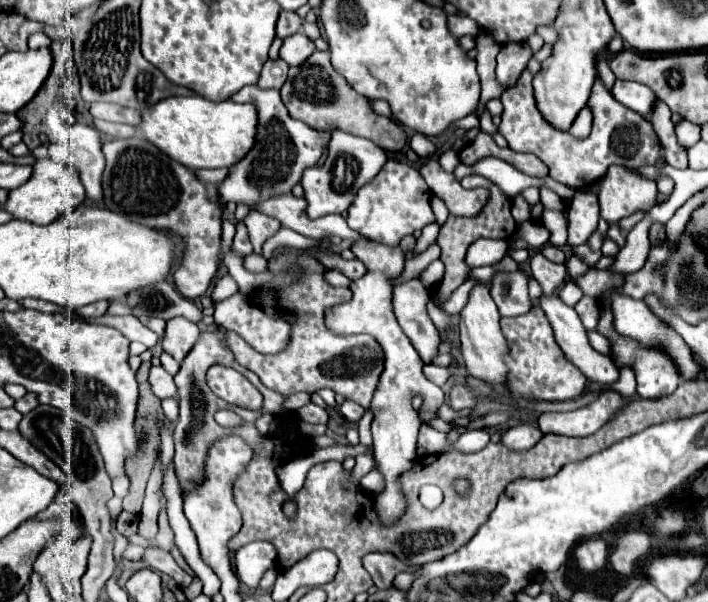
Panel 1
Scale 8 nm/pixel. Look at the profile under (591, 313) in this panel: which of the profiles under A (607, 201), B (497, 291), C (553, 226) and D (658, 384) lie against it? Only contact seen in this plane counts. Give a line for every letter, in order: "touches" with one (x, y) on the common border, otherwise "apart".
A: apart
B: apart
C: apart
D: touches (599, 317)

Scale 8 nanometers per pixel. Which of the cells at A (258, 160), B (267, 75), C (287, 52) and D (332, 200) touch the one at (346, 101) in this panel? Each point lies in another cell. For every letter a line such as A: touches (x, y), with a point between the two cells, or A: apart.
A: touches (299, 119)
B: touches (286, 78)
C: touches (304, 61)
D: touches (362, 138)

